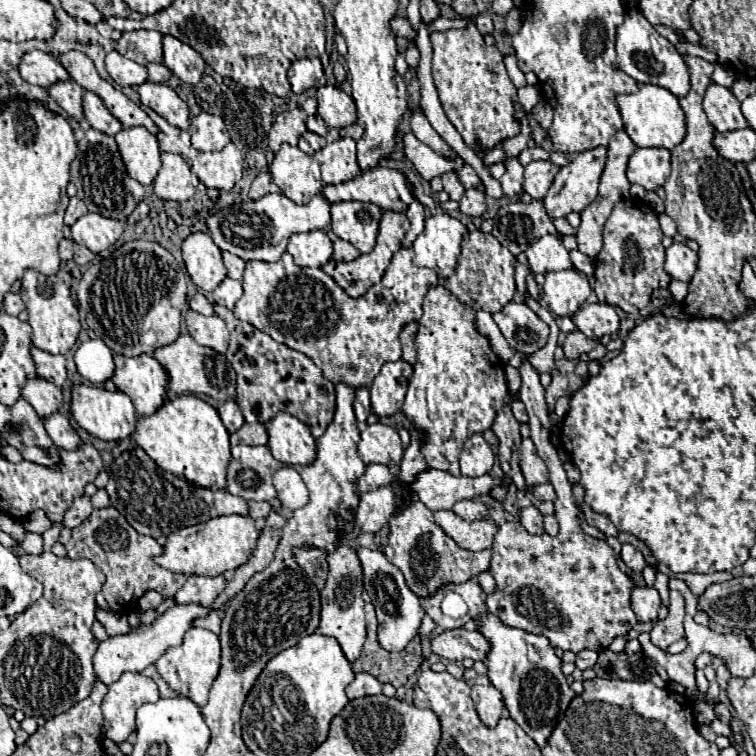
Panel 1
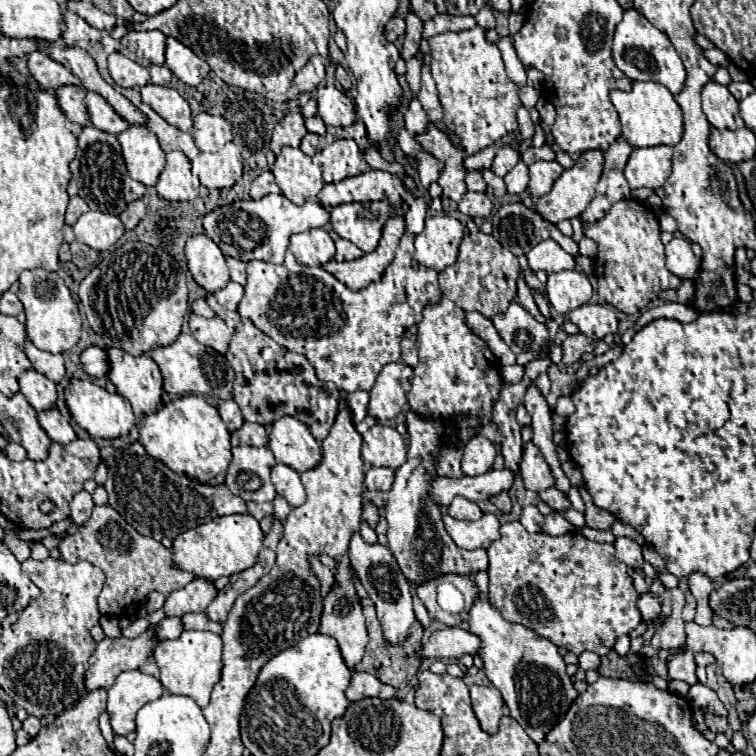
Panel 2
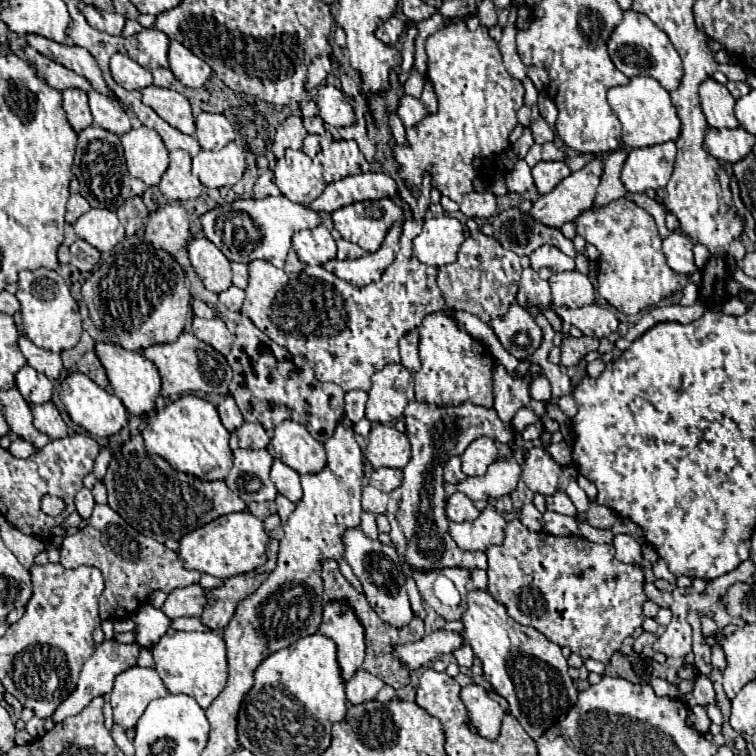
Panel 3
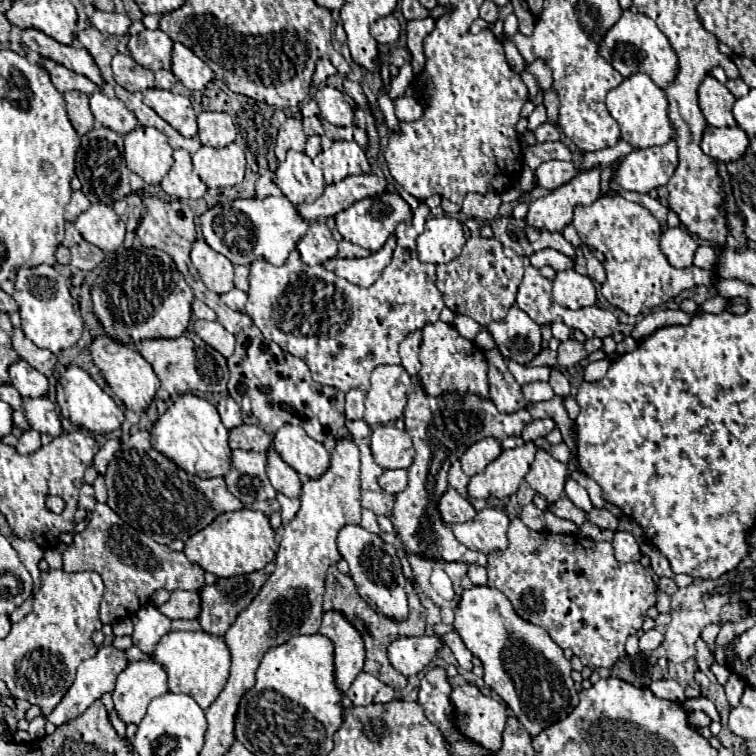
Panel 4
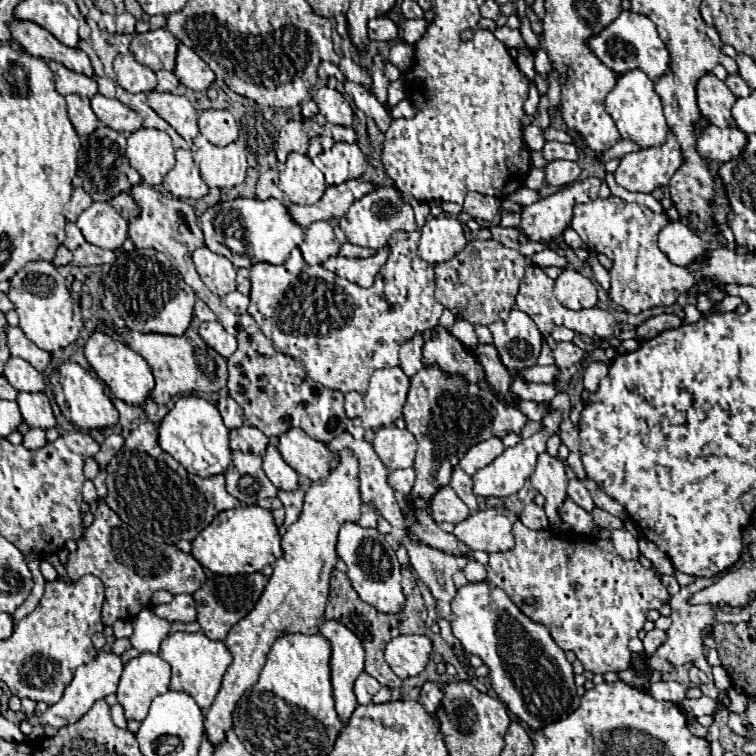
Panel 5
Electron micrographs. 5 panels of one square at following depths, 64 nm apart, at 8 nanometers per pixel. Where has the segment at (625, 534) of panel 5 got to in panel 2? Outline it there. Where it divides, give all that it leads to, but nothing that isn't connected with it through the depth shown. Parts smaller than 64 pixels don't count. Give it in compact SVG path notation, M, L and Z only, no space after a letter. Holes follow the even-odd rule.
M630 538L616 540L616 558L634 570L640 570L644 566L642 548L636 542L632 542Z

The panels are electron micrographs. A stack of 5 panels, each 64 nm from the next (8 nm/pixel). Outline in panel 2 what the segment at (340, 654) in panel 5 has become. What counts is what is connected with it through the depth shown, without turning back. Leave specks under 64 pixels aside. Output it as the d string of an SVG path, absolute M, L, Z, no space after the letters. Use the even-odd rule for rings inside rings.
M342 556L342 560L336 562L336 574L334 574L334 584L330 588L330 592L324 596L324 610L322 610L322 624L318 628L320 634L332 636L342 652L344 662L348 664L348 668L354 668L362 656L364 656L364 648L368 644L368 634L366 634L366 626L364 626L364 612L362 612L362 600L356 592L356 572L348 560L348 556Z

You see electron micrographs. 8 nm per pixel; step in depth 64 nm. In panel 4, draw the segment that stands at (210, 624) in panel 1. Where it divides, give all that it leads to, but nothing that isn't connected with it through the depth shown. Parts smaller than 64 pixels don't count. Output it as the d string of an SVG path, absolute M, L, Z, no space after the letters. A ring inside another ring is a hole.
M172 620L172 631L199 631L200 624L196 620Z

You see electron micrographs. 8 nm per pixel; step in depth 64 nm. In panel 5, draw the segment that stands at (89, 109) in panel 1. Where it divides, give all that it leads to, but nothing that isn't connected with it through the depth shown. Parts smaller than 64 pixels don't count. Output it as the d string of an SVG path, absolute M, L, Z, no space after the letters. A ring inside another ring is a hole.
M96 94L92 98L92 110L102 124L124 134L132 134L142 126L142 118L116 98L106 98L102 94Z

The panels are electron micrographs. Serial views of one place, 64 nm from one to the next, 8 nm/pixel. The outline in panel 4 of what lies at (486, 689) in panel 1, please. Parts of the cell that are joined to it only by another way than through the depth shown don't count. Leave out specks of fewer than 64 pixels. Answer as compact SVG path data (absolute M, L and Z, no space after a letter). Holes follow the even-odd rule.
M464 684L454 688L452 706L454 726L464 736L492 752L502 746L502 732L508 716L506 706L500 700L484 696L472 684Z

